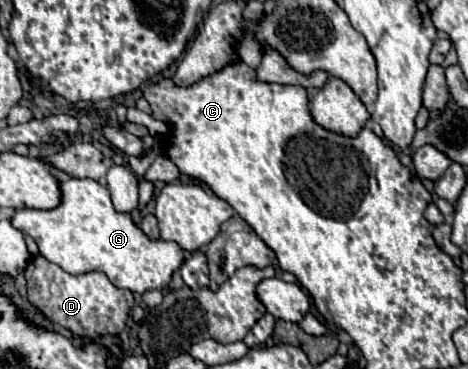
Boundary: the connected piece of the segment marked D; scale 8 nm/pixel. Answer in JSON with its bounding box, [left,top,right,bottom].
[25,256,133,340]

